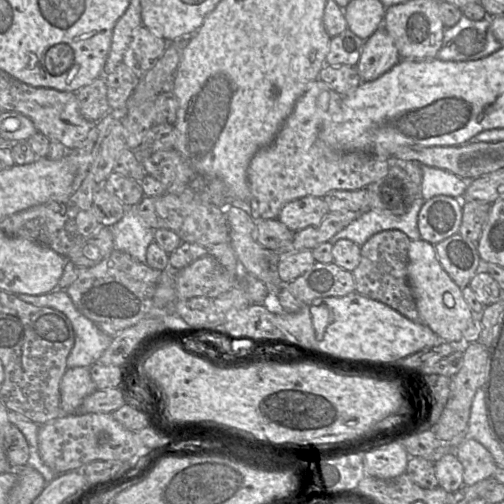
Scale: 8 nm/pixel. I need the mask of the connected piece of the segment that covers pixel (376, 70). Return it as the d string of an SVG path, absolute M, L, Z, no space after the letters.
M381 27L365 40L355 67L362 82L370 82L389 71L400 60L392 37Z

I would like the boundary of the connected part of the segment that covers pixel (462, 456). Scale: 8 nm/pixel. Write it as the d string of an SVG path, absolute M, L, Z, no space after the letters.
M472 438L465 439L456 448L455 455L463 466L463 482L466 486L492 477L496 470L490 452Z

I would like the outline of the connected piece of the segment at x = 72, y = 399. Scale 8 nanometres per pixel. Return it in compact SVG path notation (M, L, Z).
M89 367L67 368L60 382L61 413L77 413L83 399L95 390Z

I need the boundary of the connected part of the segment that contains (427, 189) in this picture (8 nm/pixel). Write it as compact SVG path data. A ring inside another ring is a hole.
M421 166L421 192L424 200L438 195L462 198L471 181L464 181L451 172L443 169Z

